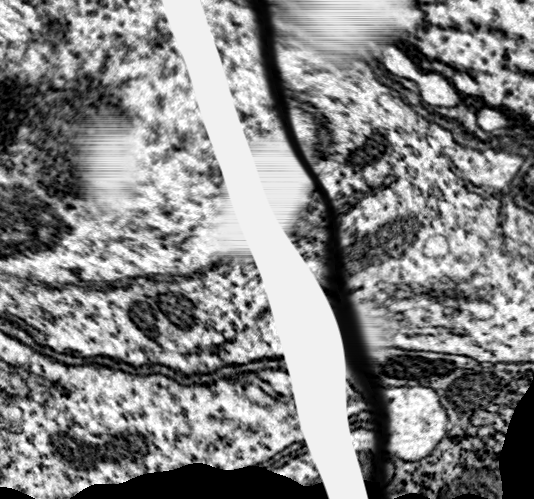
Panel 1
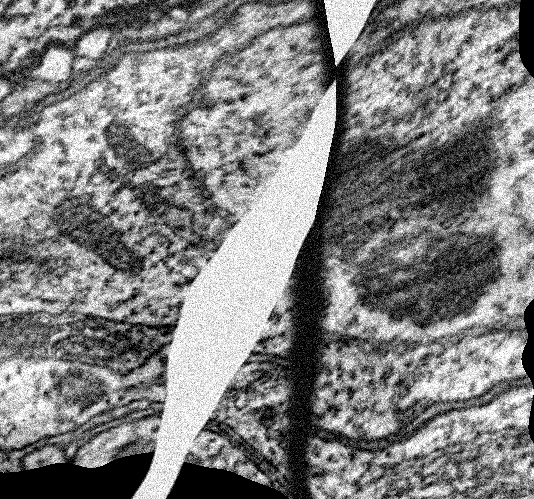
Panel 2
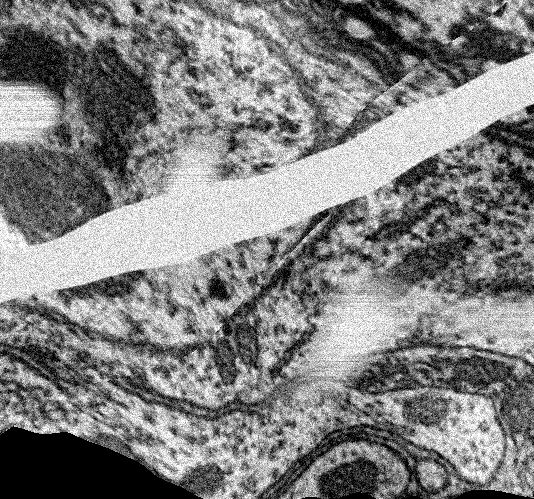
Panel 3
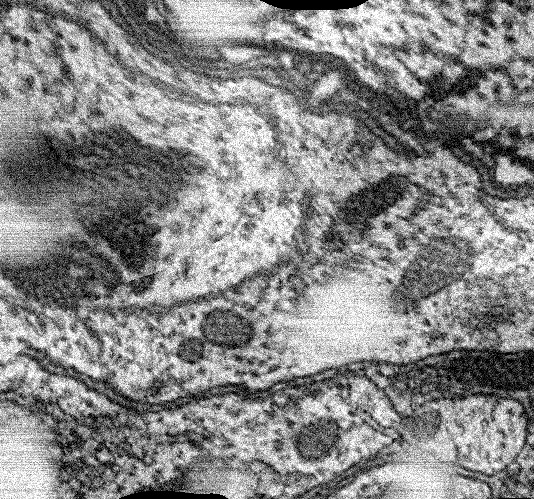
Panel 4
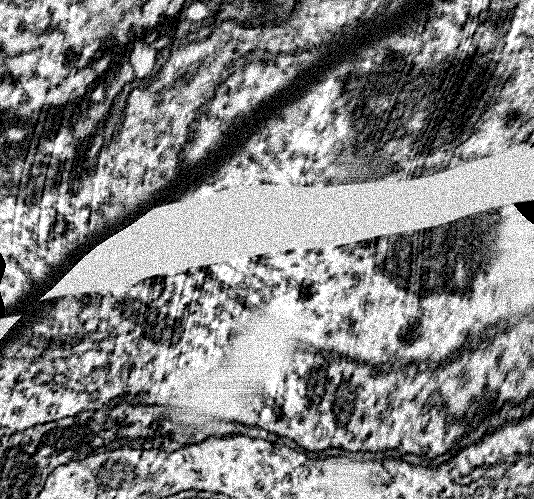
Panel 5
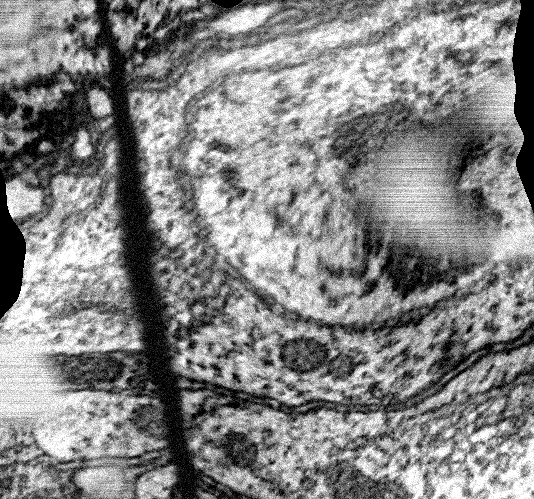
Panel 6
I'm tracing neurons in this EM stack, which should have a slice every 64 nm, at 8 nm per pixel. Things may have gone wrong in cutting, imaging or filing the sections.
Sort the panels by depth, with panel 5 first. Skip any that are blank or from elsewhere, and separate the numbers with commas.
5, 3, 1, 2, 6, 4

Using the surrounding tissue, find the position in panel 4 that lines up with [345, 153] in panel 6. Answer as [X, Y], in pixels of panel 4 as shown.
[175, 182]

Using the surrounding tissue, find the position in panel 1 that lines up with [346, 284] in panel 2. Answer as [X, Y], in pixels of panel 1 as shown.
[72, 232]

